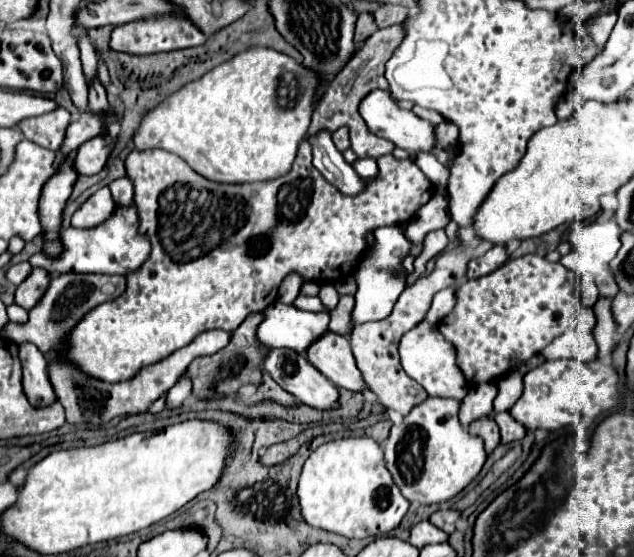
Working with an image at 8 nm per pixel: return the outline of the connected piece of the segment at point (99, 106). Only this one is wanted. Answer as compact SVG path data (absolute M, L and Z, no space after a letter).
M95 77L93 81L87 79L87 85L89 85L89 109L93 109L97 113L107 111L107 107L109 107L107 93L105 93L105 87L101 85L99 77Z

